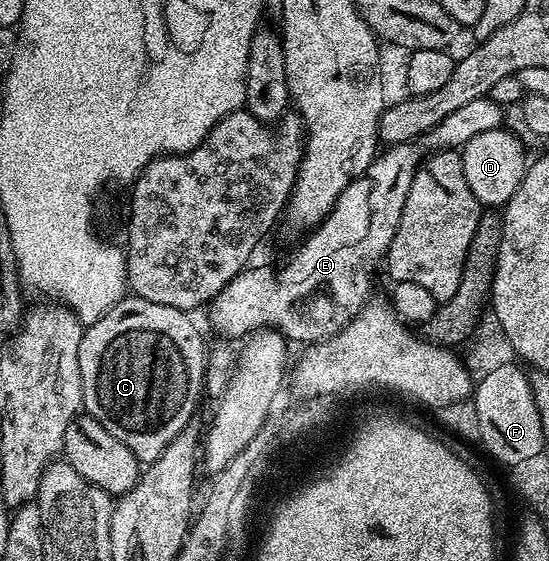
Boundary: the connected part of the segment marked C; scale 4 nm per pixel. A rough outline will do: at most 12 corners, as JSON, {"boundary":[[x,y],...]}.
{"boundary":[[126,295],[79,343],[84,412],[141,463],[194,420],[188,312]]}

